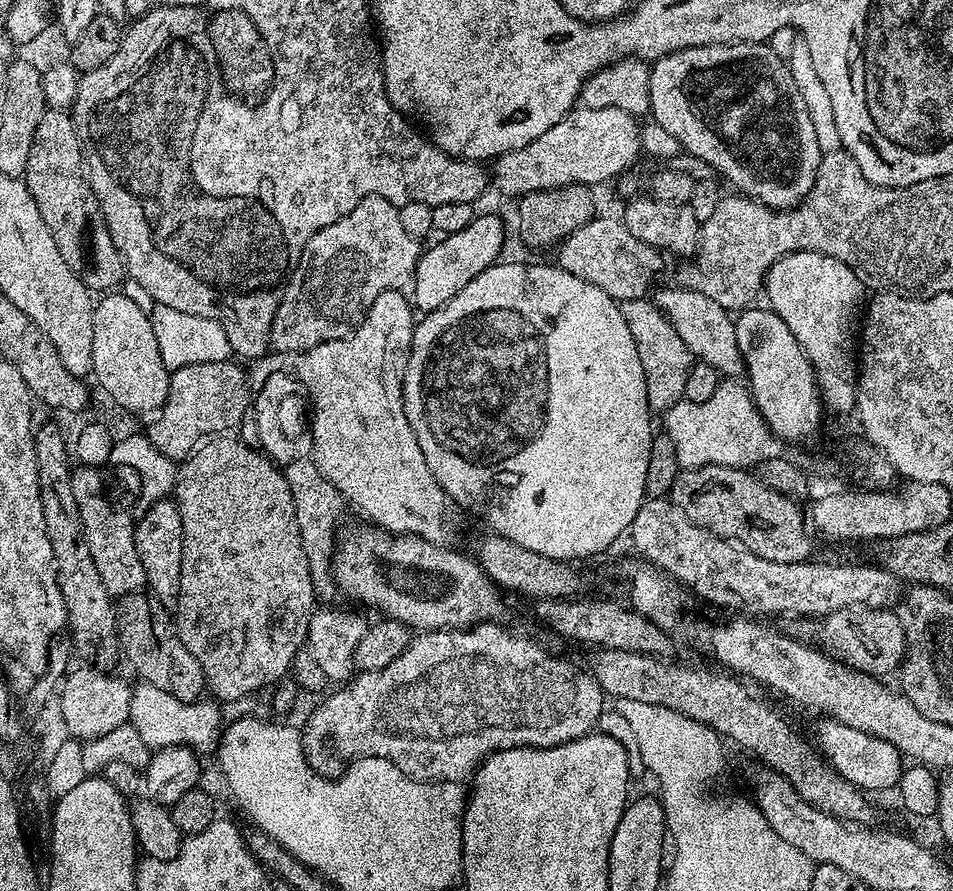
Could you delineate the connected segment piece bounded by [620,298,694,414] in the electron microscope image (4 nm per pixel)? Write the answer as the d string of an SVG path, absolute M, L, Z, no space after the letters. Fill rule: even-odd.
M649 299L623 301L620 309L626 318L626 326L630 328L634 346L638 348L639 364L644 371L648 410L653 414L666 414L679 400L684 399L684 386L694 357L678 338L671 322Z

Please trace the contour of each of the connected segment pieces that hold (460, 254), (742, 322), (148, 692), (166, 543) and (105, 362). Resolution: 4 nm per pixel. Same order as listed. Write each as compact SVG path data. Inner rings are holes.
M494 214L477 215L466 228L441 237L440 242L421 253L413 273L414 294L412 300L415 307L424 314L432 314L449 301L463 286L469 284L478 274L492 265L501 257L503 246L504 224Z
M749 306L735 317L738 350L744 359L744 372L752 400L768 427L798 438L801 429L822 412L816 374L806 354L798 346L790 326L767 307Z
M142 682L133 687L129 723L138 730L142 742L146 743L151 751L182 745L201 753L204 751L212 754L217 751L224 720L219 705L206 701L183 704L173 695Z
M163 498L156 503L149 503L144 517L134 524L136 549L138 558L144 567L146 588L153 596L157 596L165 608L175 609L176 599L180 593L180 575L182 574L182 514L178 510L175 499Z
M104 294L92 310L91 375L112 395L112 400L128 412L155 413L168 397L169 369L158 354L152 321L128 296Z

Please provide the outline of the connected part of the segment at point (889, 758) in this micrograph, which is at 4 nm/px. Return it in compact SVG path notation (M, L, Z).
M824 718L819 722L821 724L816 728L816 740L820 743L819 755L827 761L836 775L868 794L880 792L883 788L895 789L899 785L902 754L890 742L862 730L854 730L837 720Z

